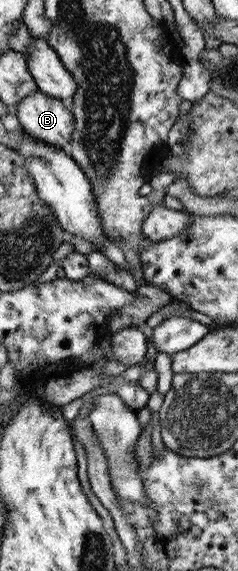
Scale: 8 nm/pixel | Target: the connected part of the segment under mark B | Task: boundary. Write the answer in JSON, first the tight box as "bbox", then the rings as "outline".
{"bbox":[16,88,74,152],"outline":[[[36,88],[16,106],[18,126],[22,127],[26,135],[50,147],[68,152],[67,144],[74,131],[74,120],[64,103]]]}

